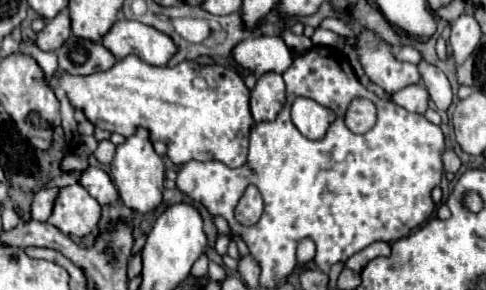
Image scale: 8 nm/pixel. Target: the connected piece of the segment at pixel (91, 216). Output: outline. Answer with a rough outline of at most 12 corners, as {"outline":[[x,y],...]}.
{"outline":[[80,184],[60,188],[48,222],[90,234],[100,204]]}

